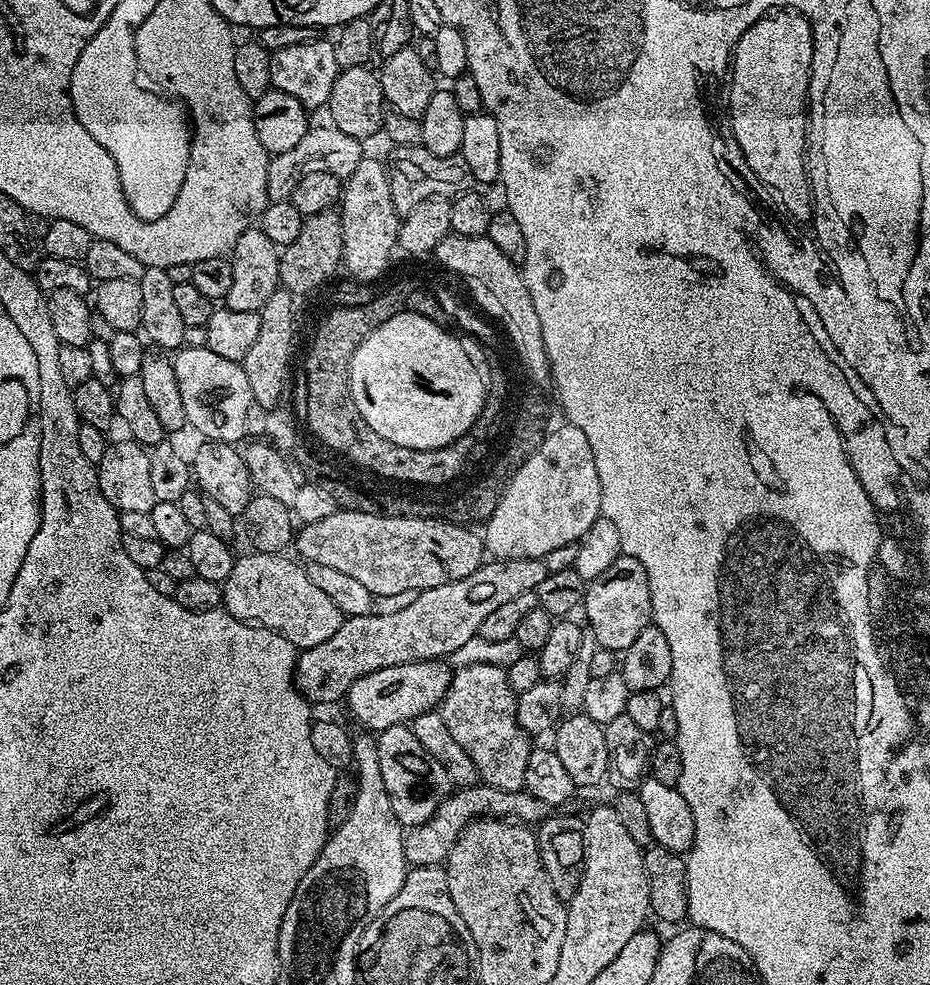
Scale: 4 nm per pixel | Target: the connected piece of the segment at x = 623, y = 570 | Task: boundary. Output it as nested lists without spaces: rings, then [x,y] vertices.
[[[621,554],[609,569],[594,578],[584,589],[582,611],[587,627],[594,630],[597,645],[623,654],[634,643],[634,638],[642,630],[650,627],[652,603],[650,602],[650,582],[642,562],[633,556]]]

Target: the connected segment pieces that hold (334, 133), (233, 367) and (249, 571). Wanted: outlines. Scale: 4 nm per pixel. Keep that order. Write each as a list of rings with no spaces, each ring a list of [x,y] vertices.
[[[325,126],[325,128],[309,127],[302,142],[298,142],[298,146],[294,146],[294,150],[269,159],[266,170],[266,194],[269,201],[291,200],[292,187],[307,172],[325,172],[341,178],[347,178],[350,174],[354,174],[358,162],[365,159],[366,156],[366,152],[360,148],[363,148],[361,141],[356,140],[350,134],[342,134],[342,130],[331,126]]]
[[[184,346],[175,353],[172,365],[174,374],[178,374],[178,390],[182,390],[188,424],[196,427],[204,440],[239,445],[245,439],[246,410],[254,402],[243,363],[222,358],[206,347]]]
[[[255,550],[249,553],[249,556],[236,556],[234,566],[223,582],[224,611],[249,624],[273,628],[297,650],[326,642],[326,638],[330,638],[330,634],[334,634],[334,630],[338,630],[338,626],[346,619],[338,606],[334,606],[334,602],[330,602],[330,598],[326,598],[326,594],[322,594],[314,582],[310,582],[307,571],[291,555],[288,557],[288,554],[279,552]]]

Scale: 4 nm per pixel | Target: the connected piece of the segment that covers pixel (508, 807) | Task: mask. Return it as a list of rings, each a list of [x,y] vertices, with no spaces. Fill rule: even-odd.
[[[480,782],[473,787],[453,791],[452,795],[444,799],[442,806],[434,810],[431,818],[408,828],[404,834],[404,858],[409,865],[417,868],[431,864],[443,865],[454,842],[458,842],[458,838],[464,833],[464,827],[477,818],[507,818],[525,826],[536,826],[549,815],[549,804],[542,802],[542,798],[534,798],[526,790],[507,792]]]

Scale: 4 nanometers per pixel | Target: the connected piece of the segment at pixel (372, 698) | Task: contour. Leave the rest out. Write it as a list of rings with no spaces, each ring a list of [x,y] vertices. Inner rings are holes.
[[[438,660],[386,666],[386,670],[358,678],[358,682],[350,686],[346,705],[352,711],[353,718],[364,727],[361,729],[379,734],[395,724],[408,724],[418,714],[433,711],[447,694],[448,687],[452,684],[452,674],[453,669]]]

